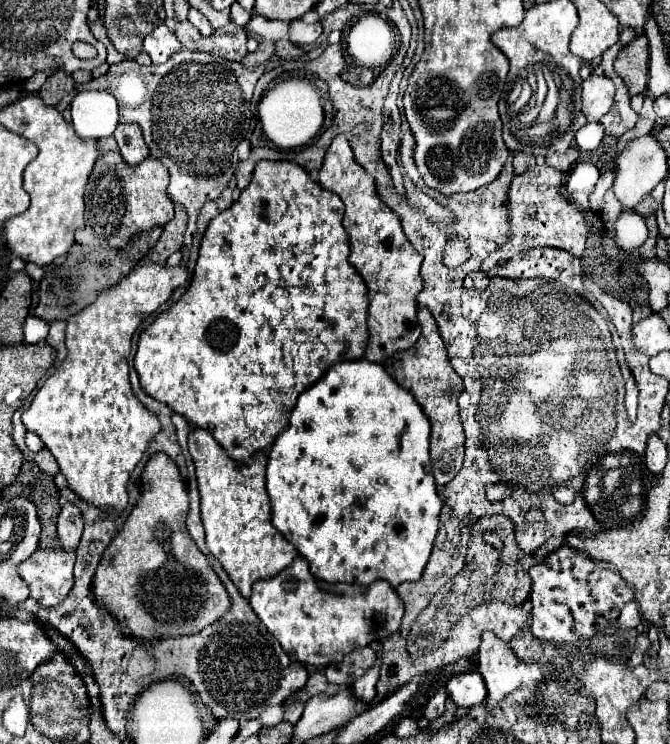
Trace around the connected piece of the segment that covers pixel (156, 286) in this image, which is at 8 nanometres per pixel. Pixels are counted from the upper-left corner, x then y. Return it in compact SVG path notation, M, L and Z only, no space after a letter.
M142 265L132 269L126 279L116 287L98 295L98 299L72 315L66 325L66 347L68 357L56 369L56 373L44 383L36 393L32 405L22 413L22 423L28 431L34 431L56 457L60 473L66 477L68 487L86 503L100 509L114 509L120 513L128 505L128 479L138 461L142 459L148 443L160 431L160 421L140 405L134 397L128 381L128 355L132 345L132 335L138 325L154 311L170 301L172 293L182 287L188 279L186 267L166 267L166 265Z

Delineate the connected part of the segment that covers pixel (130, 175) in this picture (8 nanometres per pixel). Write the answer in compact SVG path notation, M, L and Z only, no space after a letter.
M116 151L100 155L86 185L86 227L76 235L76 241L92 247L120 249L132 235L166 225L174 217L174 203L166 187L168 169L154 157L146 157L140 165L130 167Z

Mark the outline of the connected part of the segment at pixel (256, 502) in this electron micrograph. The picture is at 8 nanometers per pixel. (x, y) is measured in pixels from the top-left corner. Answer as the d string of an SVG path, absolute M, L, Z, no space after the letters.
M200 427L188 435L188 449L196 465L206 545L222 563L240 593L250 597L250 587L254 581L274 577L298 555L294 545L288 543L272 525L270 497L266 493L266 461L256 459L254 463L246 465L230 459L216 439Z

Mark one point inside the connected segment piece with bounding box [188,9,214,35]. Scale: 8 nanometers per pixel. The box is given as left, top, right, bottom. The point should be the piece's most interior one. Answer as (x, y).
(196, 18)

